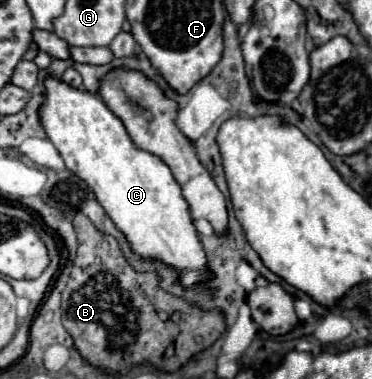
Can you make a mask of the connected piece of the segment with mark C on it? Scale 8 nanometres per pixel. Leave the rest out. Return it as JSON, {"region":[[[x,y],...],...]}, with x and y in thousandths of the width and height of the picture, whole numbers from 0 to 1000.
{"region":[[[126,195],[116,222],[121,264],[105,280],[105,311],[126,364],[164,406],[180,449],[245,491],[358,660],[390,681],[427,681],[481,707],[492,718],[487,744],[503,760],[562,739],[551,665],[454,438],[427,412],[358,380],[331,322],[277,274],[266,248],[196,232],[142,195]]]}

